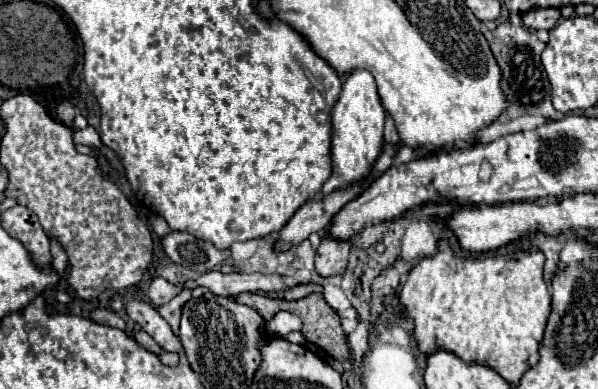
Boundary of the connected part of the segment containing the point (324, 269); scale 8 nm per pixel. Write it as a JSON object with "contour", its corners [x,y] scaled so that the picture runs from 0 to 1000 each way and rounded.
{"contour":[[[550,607],[537,612],[537,632],[527,658],[527,694],[533,710],[550,715],[574,704],[580,689],[580,658],[587,643],[587,622],[554,617]]]}

